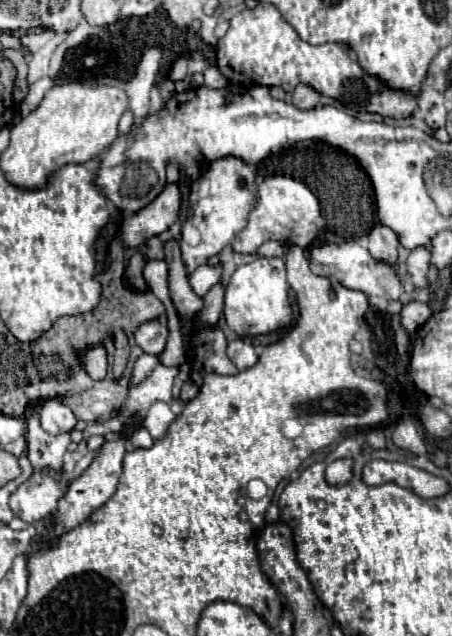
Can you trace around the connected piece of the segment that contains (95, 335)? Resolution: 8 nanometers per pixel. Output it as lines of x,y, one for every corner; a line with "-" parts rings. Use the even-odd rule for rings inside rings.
118,239
112,241
112,247
120,247
120,251
116,253
116,259
112,261
112,267
110,271
99,273
96,279
99,283
102,283
102,299
100,303
96,305
96,309
84,313
84,323
86,323
86,343
96,343
96,341
102,341
108,349
108,353
114,353
114,335
112,335
112,327
114,325
120,325
120,329
126,333
128,337
131,349
135,350
135,361
144,351
136,344
134,339
134,331
146,323
146,321
152,321
156,319
160,313
164,313
164,305
152,295
152,293
132,293
128,291
122,284
123,272
122,259
124,259
124,249
122,249
122,243

